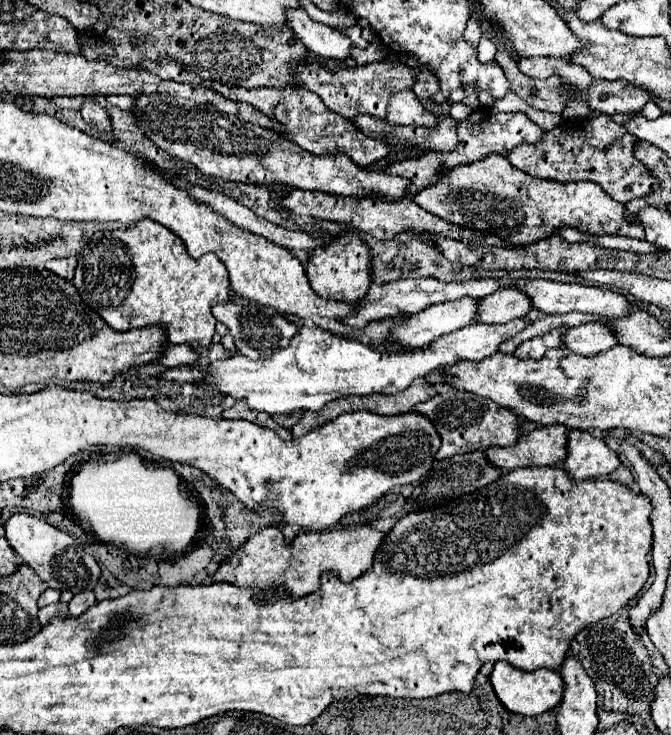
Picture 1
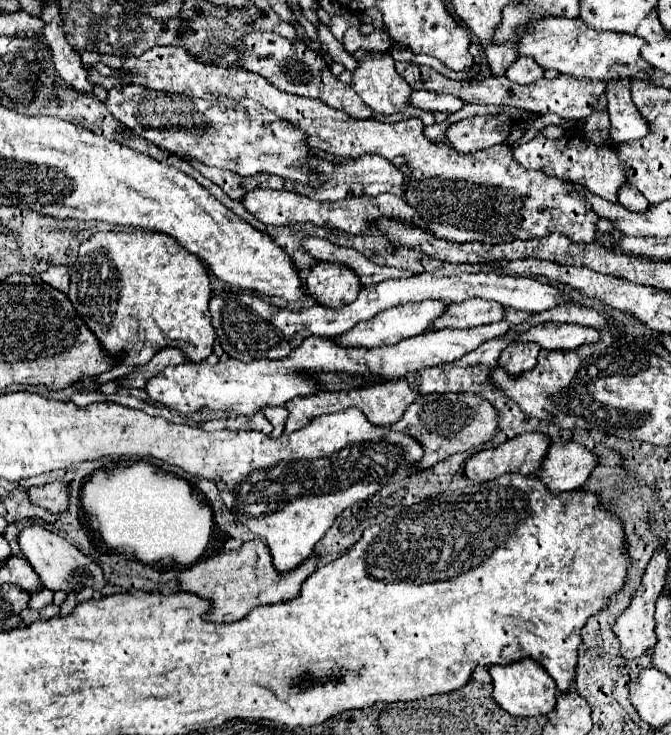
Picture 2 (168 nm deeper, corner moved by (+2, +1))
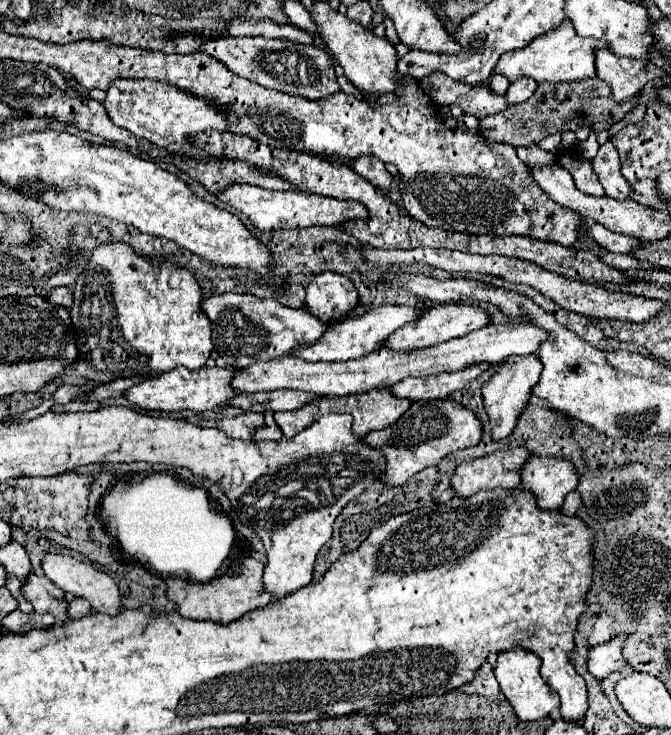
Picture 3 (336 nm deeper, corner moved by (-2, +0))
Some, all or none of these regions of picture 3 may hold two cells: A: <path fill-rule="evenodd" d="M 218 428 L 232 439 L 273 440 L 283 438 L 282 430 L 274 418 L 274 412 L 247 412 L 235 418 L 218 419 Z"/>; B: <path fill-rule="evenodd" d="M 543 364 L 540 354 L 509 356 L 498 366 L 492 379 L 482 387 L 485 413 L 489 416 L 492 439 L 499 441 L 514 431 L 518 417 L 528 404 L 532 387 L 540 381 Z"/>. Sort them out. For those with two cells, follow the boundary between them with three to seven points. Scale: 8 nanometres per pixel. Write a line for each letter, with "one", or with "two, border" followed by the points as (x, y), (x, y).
A: two, border (263, 413), (264, 420), (251, 436), (251, 439)
B: one

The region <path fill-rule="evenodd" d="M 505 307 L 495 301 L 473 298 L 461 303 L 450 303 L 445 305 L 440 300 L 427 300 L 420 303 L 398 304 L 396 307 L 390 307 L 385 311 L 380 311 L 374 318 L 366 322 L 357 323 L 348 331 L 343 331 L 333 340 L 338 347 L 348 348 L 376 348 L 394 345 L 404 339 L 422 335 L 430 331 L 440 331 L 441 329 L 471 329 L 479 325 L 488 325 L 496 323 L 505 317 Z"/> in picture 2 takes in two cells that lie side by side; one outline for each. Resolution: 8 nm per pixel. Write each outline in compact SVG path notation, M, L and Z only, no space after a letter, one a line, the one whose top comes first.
M473 298L461 303L450 303L430 325L430 331L441 329L471 329L496 323L505 317L505 307L495 301Z
M427 300L420 303L406 303L398 304L396 307L390 307L385 311L380 311L374 318L366 320L366 322L357 323L348 331L343 331L333 340L338 347L348 348L376 348L394 345L400 343L404 339L414 337L415 335L422 335L428 332L430 325L446 311L447 305L440 300Z

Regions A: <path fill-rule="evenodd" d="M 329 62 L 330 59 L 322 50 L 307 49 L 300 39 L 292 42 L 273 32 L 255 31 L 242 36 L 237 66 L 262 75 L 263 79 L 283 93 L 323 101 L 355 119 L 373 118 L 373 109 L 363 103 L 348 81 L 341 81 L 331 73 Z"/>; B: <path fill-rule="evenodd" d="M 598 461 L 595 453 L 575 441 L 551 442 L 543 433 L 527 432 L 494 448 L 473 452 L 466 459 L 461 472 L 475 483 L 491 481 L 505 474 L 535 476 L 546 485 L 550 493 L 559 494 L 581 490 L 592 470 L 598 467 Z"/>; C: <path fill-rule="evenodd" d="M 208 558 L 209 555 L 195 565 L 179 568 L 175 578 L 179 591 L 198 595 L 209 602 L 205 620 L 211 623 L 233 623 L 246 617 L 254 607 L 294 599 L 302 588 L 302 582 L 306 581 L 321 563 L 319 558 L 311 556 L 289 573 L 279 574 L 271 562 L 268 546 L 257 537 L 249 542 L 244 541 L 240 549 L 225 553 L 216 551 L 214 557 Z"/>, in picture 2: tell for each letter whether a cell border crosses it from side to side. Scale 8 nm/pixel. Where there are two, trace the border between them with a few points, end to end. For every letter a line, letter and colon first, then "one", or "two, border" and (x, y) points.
A: one
B: two, border (551, 442), (540, 461), (535, 475)
C: one

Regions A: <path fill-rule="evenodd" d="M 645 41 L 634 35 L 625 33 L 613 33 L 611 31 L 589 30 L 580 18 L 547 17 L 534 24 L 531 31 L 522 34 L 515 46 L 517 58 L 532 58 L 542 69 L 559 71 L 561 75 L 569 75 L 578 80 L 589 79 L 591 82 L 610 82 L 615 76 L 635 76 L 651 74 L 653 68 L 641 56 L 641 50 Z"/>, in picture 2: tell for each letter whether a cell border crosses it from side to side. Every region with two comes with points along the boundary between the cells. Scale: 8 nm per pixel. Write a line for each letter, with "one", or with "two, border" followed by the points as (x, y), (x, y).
A: one

